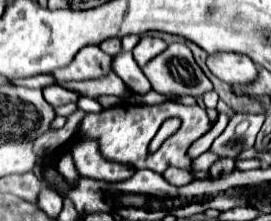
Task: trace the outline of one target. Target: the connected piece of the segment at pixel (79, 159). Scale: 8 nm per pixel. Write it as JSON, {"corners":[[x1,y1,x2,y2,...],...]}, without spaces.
{"corners":[[95,141,75,143,73,161,83,177,93,177,97,181,117,183,117,181,125,181,125,179,133,177,133,173,135,173,135,169,129,165,117,165,113,161,105,161,99,155]]}

